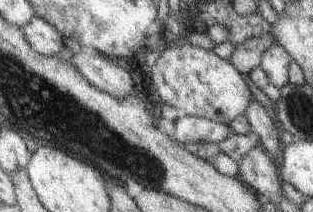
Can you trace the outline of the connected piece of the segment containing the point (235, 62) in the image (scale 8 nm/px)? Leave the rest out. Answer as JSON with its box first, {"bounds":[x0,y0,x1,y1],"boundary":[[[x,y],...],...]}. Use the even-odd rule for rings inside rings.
{"bounds":[228,29,275,74],"boundary":[[[271,29],[261,37],[251,38],[236,45],[228,60],[239,73],[248,74],[254,67],[260,65],[263,52],[273,43],[275,38]]]}

